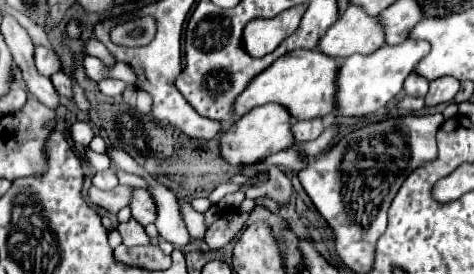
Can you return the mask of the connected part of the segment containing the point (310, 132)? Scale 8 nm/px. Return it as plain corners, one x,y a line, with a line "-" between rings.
311,118
311,120
295,120
291,124
291,134
293,134
293,144
299,146
301,142
315,140
323,132
323,122
321,118

